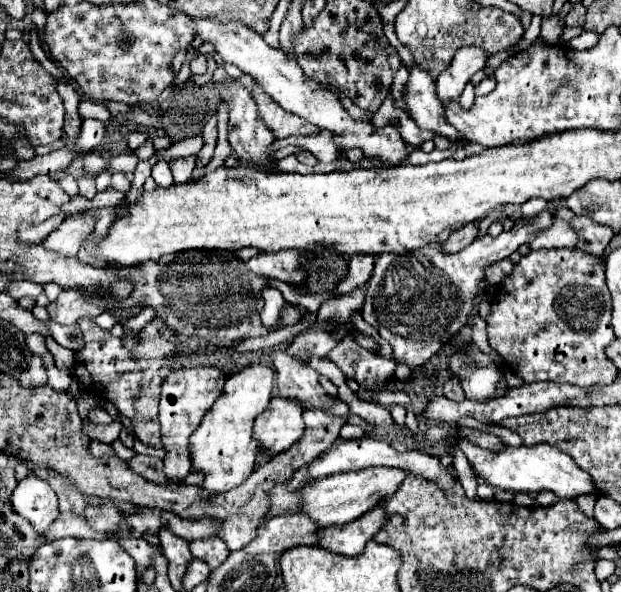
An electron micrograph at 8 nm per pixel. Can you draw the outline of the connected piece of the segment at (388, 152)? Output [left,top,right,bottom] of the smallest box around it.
[194,19,408,167]

